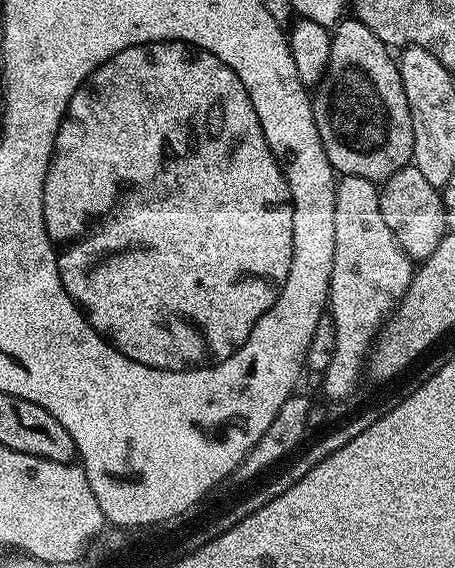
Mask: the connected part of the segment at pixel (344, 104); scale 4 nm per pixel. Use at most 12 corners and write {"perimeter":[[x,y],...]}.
{"perimeter":[[361,21],[334,25],[311,109],[340,177],[412,163],[396,57]]}

